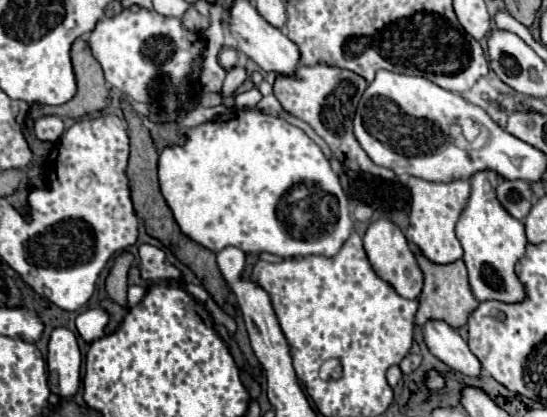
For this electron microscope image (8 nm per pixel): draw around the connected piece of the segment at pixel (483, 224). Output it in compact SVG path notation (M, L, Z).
M491 169L475 173L471 179L471 197L457 221L457 239L463 247L463 261L469 271L469 283L473 295L479 301L497 299L515 303L523 299L523 285L519 283L513 267L525 253L525 227L521 221L511 217L499 199L495 197L495 185L499 185L499 175Z

